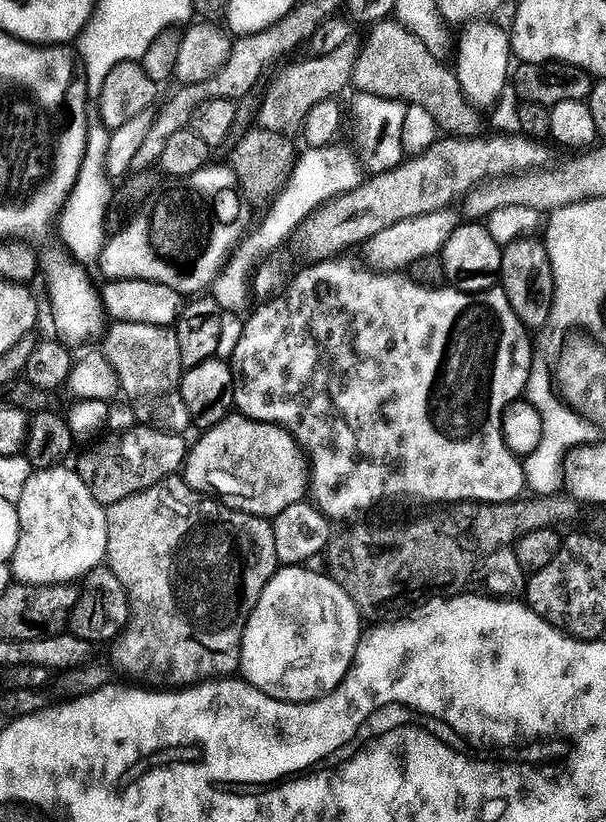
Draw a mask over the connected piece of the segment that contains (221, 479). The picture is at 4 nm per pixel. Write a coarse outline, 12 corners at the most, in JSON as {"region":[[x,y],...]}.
{"region":[[217,420],[182,469],[195,492],[275,518],[310,492],[279,424]]}

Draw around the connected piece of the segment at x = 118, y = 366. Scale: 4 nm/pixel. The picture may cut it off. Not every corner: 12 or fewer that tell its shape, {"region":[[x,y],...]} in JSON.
{"region":[[117,321],[102,351],[132,402],[184,372],[176,333]]}

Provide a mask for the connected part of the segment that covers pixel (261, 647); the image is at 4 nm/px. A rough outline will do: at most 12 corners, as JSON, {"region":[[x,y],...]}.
{"region":[[308,566],[269,578],[240,672],[287,704],[344,680],[344,591]]}

